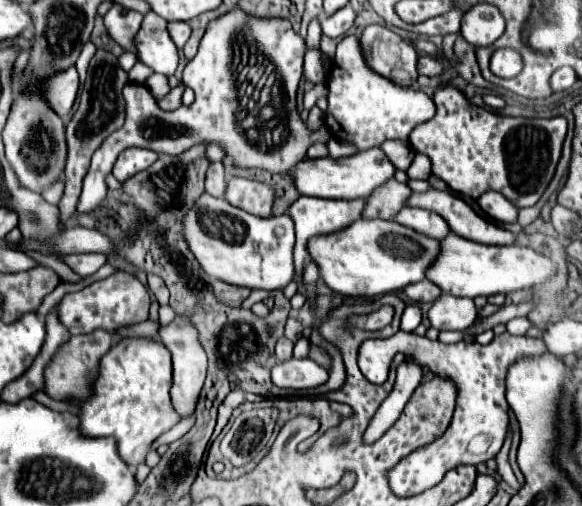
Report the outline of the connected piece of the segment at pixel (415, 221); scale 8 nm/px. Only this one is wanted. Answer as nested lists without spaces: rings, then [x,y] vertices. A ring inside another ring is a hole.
[[[404,207],[394,215],[396,223],[408,225],[410,229],[416,229],[416,233],[424,233],[426,237],[444,239],[450,233],[448,223],[434,211],[418,209],[418,207]]]

